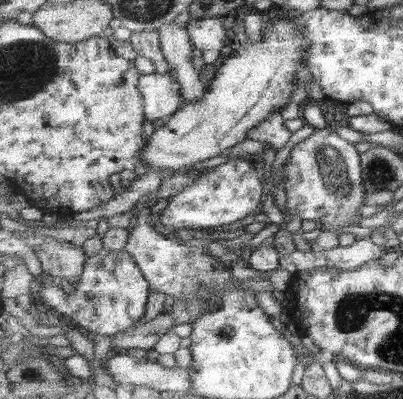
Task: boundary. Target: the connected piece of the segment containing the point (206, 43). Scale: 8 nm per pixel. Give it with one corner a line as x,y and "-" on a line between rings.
224,17
192,18
192,22
188,23
186,28
196,49
220,51
224,47
224,39
226,39

